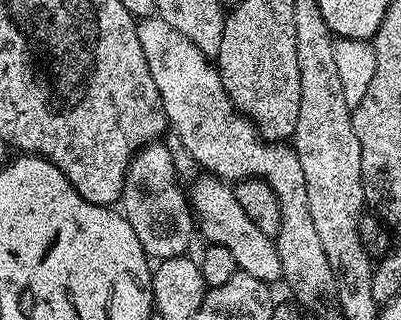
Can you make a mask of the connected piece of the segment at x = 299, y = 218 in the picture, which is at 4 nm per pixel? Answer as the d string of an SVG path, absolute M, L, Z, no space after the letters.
M161 17L142 19L137 25L137 40L141 40L141 48L145 52L145 60L149 63L149 76L153 76L153 84L157 84L157 92L161 96L161 104L167 113L167 125L173 131L174 137L181 140L181 144L185 144L185 148L189 152L189 156L195 161L196 167L204 166L208 175L224 180L238 180L240 178L259 178L262 182L267 182L269 188L273 188L273 192L279 201L279 211L281 212L281 224L279 225L279 233L274 235L275 246L279 250L281 256L281 270L283 272L282 281L287 282L289 289L295 293L295 298L299 302L319 302L327 294L327 289L332 289L333 275L329 268L329 260L325 256L325 248L321 248L321 240L317 236L315 225L313 224L313 216L309 213L309 196L305 193L305 172L301 169L301 160L297 160L297 152L294 145L284 144L283 142L264 142L255 131L255 125L251 123L244 114L236 111L235 105L229 100L229 96L225 92L225 88L221 84L221 76L217 69L216 63L212 59L207 58L201 52L201 48L197 48L197 44L189 44L189 40L185 40L185 36L181 36L181 32L177 32L177 28L169 28L169 24L165 24L165 20Z

